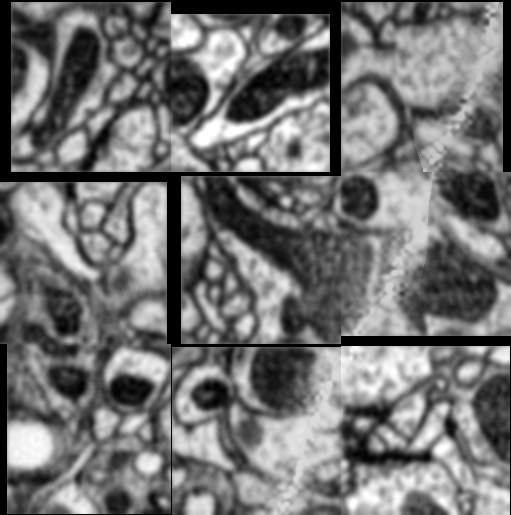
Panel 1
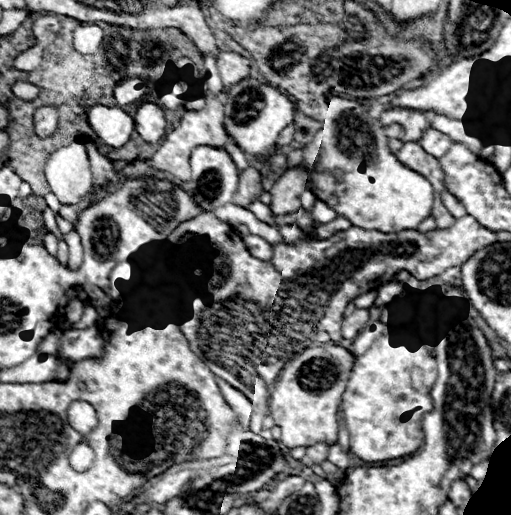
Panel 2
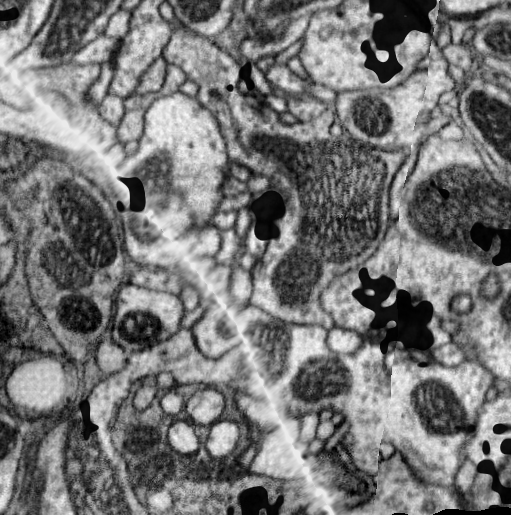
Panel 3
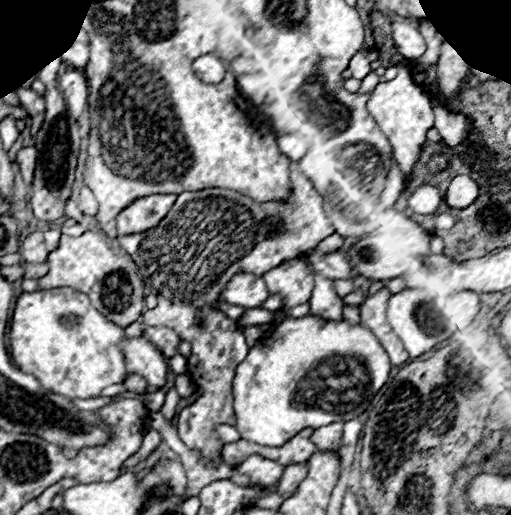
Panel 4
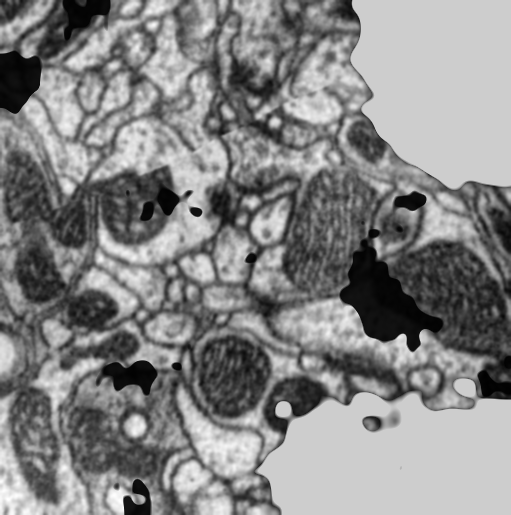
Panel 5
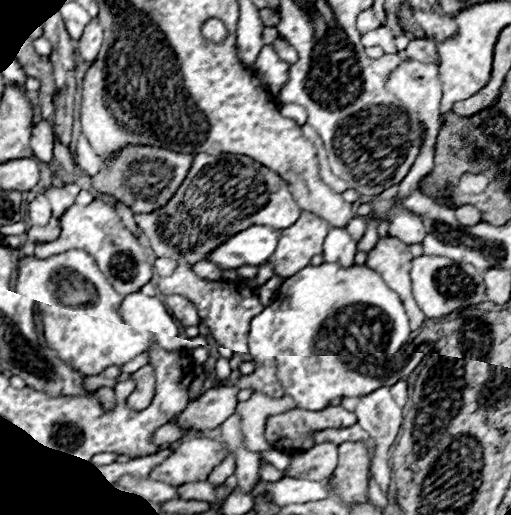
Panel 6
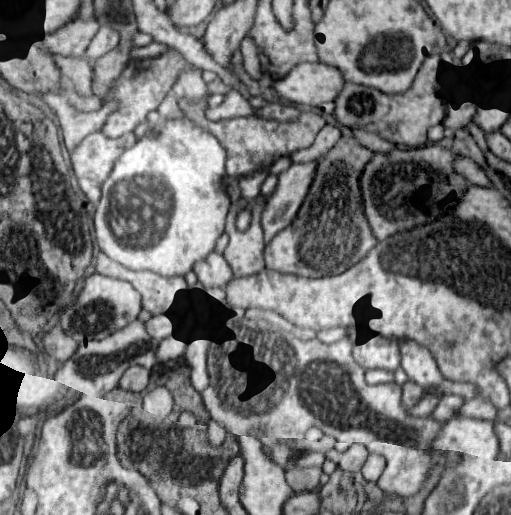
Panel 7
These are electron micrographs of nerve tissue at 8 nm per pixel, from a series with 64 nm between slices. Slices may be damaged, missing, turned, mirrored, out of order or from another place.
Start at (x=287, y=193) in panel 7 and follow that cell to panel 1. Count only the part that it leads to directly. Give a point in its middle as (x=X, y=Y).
(x=233, y=308)

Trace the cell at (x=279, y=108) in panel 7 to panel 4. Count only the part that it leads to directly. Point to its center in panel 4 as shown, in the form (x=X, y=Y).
(x=167, y=341)

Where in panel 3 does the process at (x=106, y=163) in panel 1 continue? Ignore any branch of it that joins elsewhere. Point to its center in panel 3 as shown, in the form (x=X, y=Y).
(x=150, y=32)

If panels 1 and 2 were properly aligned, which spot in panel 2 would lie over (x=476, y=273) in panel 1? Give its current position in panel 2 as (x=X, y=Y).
(x=156, y=463)

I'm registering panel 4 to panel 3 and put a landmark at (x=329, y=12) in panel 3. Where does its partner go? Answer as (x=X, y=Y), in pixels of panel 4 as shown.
(x=75, y=391)

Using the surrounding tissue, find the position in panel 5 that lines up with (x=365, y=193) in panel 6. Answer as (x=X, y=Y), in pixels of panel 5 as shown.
(x=209, y=332)

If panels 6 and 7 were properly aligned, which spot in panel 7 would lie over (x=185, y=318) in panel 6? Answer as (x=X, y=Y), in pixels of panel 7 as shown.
(x=279, y=111)

